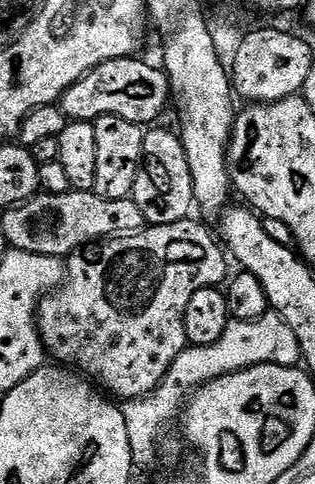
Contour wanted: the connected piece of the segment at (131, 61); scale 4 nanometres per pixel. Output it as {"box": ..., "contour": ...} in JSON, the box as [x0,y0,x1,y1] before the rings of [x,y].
{"box":[60,58,172,126],"contour":[[[127,58],[124,60],[109,60],[100,66],[96,66],[83,80],[78,80],[62,96],[60,107],[62,113],[71,120],[95,121],[99,116],[119,116],[133,124],[150,126],[155,123],[154,120],[166,108],[166,103],[171,103],[172,93],[170,90],[170,79],[166,77],[165,71],[161,67],[153,68],[150,64],[145,64],[139,58]]]}

